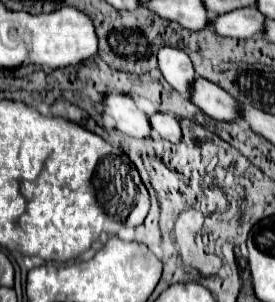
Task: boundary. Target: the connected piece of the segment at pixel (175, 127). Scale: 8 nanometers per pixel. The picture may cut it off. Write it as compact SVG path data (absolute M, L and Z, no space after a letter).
M155 114L155 116L151 116L151 126L161 138L165 138L165 140L169 140L173 144L181 142L181 124L179 124L179 120L175 116Z

